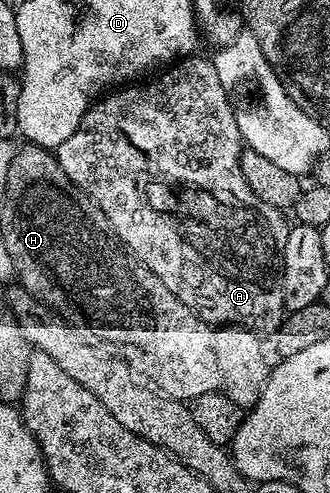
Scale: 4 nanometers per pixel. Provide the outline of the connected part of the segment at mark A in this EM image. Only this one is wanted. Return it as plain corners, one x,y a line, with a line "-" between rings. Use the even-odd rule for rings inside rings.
183,58
154,77
159,77
159,79
154,79
151,83
139,82
137,85
126,85
121,89
114,89
103,94
101,98
91,103
76,133
72,133
72,137
68,137
68,141
64,141
64,145
56,149
58,164
60,169
64,169
64,173
68,173
70,182
75,183
105,213
114,234
118,236
118,242
146,270
151,271
180,302
188,305
201,319
205,319
211,325
237,325
248,328
259,337
270,337
277,331
287,314
282,292
282,254
286,238
290,236
291,224
286,223
286,215
281,210
265,204
249,188
248,181
241,172
244,144
238,128
235,108
230,108
230,101
226,97
228,89
223,86
209,58
194,58

